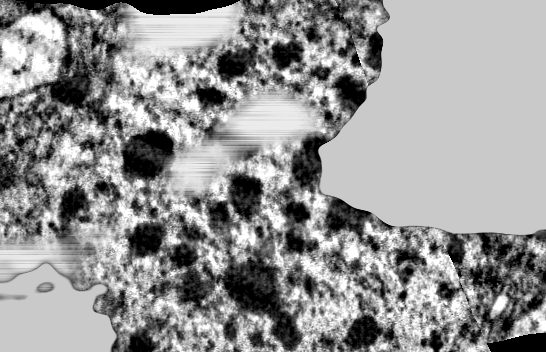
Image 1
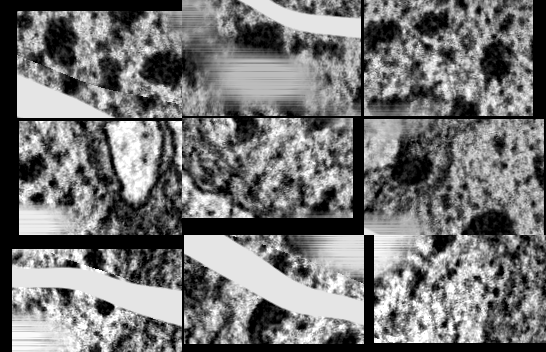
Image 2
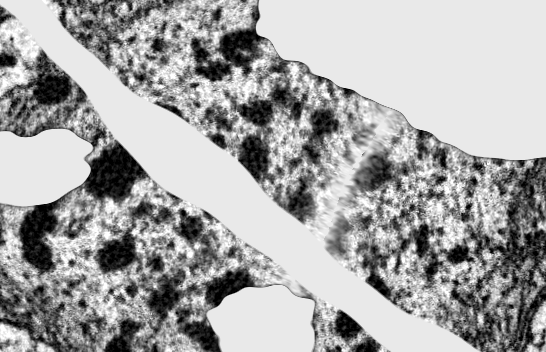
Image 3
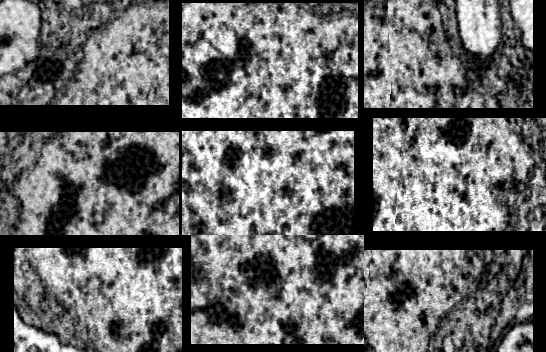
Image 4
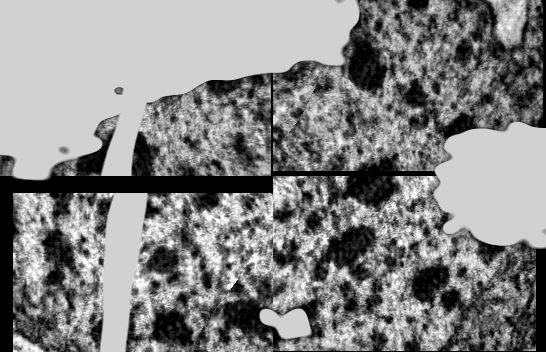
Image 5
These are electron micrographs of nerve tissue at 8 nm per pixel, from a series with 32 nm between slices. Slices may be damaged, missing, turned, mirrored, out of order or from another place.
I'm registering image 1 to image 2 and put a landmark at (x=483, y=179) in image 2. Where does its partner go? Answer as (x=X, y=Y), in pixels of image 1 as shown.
(x=142, y=98)

